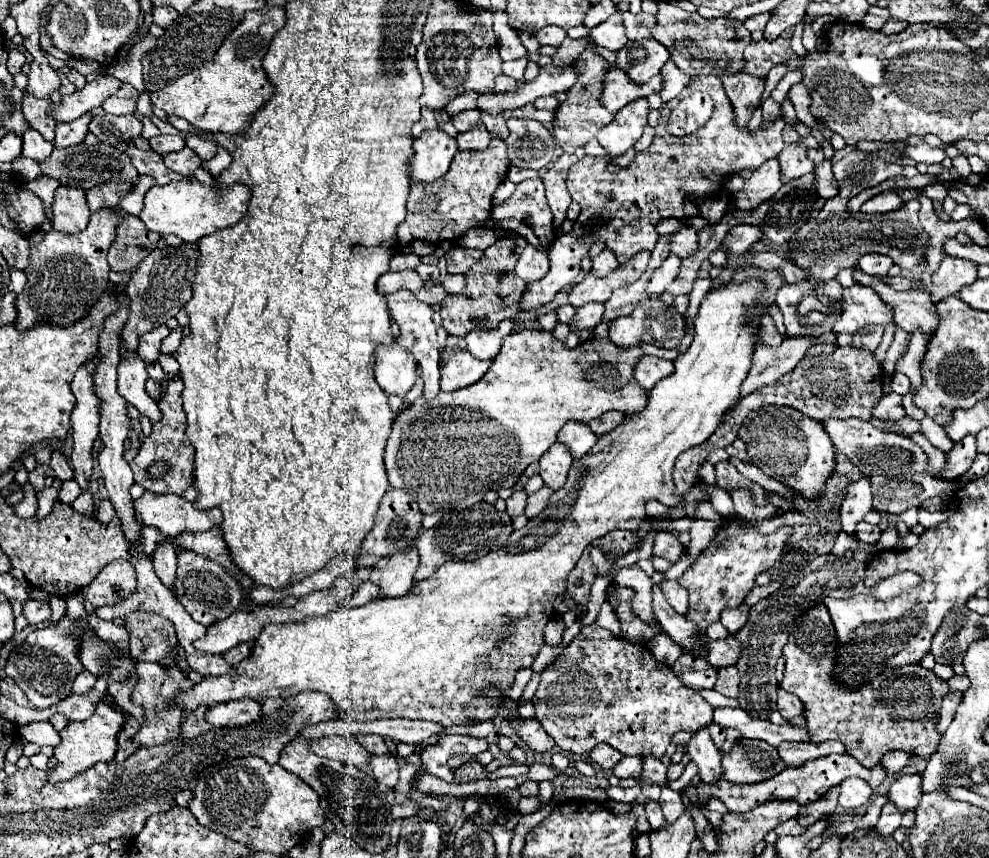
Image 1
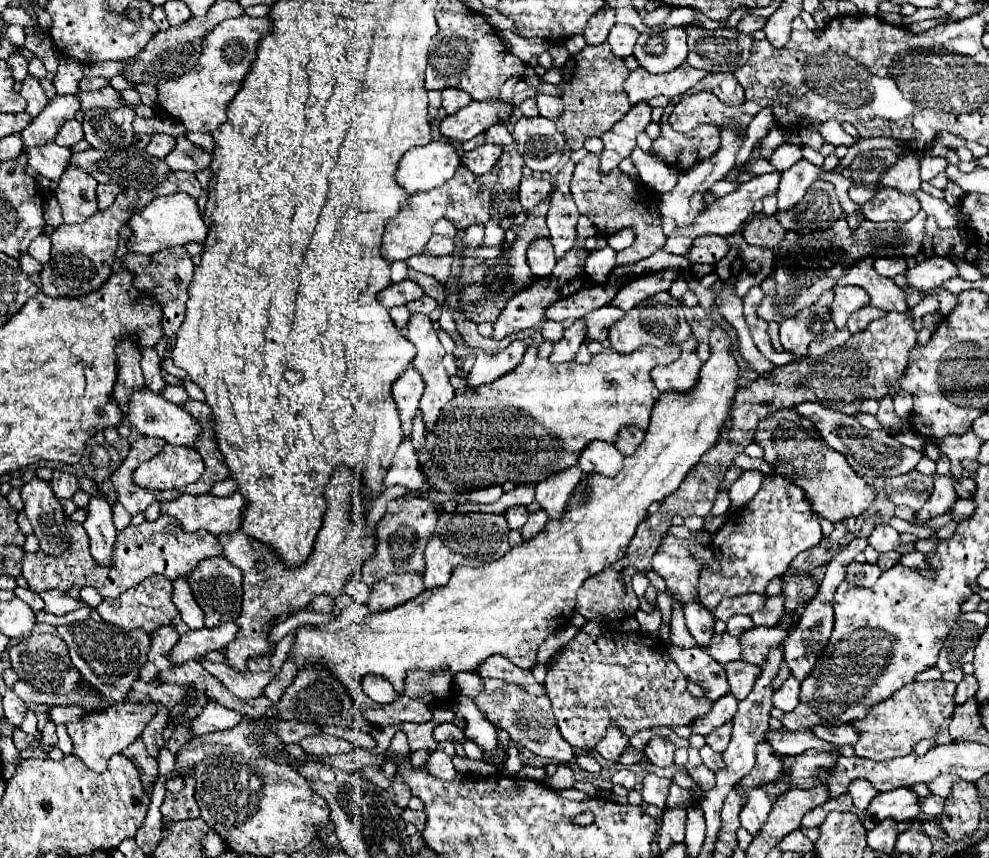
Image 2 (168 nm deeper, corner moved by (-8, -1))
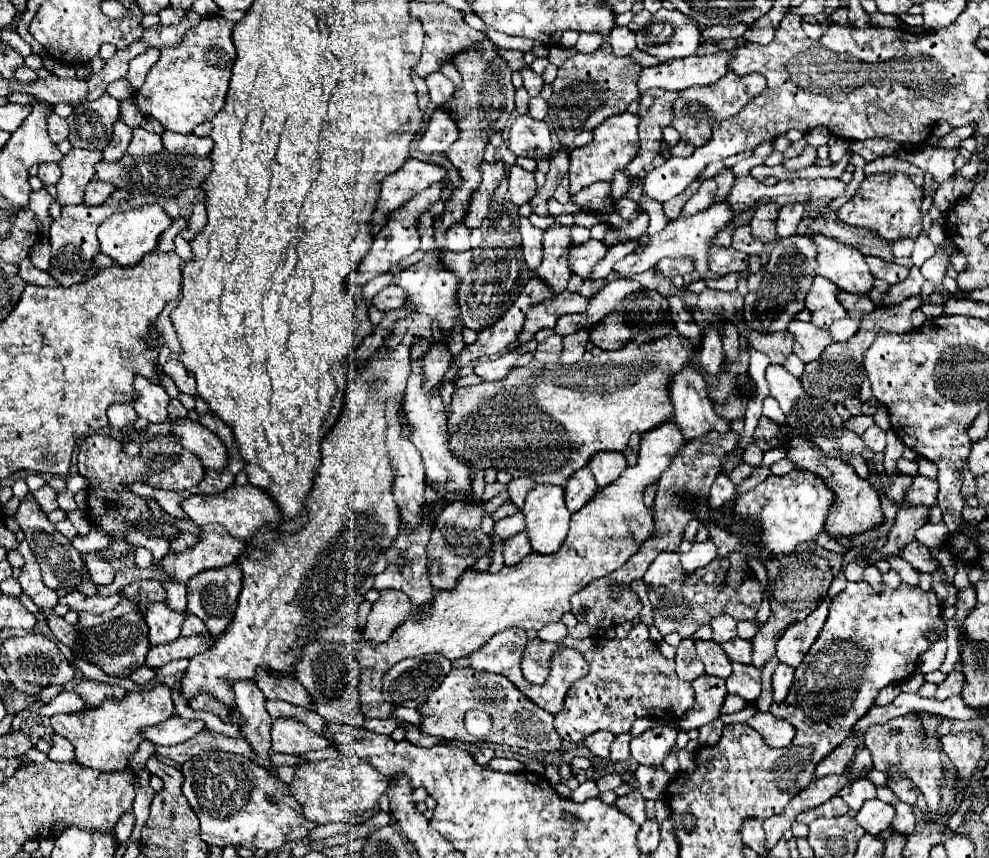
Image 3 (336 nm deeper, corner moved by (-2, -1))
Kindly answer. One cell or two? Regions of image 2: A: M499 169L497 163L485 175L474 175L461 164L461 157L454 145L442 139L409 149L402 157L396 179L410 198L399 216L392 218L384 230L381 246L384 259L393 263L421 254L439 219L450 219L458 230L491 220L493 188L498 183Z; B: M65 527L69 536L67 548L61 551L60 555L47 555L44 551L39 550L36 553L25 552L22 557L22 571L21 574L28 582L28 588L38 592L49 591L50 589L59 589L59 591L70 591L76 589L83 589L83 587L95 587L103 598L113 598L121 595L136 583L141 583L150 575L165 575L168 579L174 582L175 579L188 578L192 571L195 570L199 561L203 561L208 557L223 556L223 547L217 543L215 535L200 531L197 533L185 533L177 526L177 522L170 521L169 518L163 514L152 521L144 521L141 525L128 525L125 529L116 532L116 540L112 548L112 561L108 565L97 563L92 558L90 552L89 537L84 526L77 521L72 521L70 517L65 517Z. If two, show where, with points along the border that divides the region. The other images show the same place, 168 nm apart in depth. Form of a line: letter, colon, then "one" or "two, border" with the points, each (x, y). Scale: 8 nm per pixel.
A: two, border (461, 164), (442, 186), (430, 190), (416, 191), (410, 196)
B: one

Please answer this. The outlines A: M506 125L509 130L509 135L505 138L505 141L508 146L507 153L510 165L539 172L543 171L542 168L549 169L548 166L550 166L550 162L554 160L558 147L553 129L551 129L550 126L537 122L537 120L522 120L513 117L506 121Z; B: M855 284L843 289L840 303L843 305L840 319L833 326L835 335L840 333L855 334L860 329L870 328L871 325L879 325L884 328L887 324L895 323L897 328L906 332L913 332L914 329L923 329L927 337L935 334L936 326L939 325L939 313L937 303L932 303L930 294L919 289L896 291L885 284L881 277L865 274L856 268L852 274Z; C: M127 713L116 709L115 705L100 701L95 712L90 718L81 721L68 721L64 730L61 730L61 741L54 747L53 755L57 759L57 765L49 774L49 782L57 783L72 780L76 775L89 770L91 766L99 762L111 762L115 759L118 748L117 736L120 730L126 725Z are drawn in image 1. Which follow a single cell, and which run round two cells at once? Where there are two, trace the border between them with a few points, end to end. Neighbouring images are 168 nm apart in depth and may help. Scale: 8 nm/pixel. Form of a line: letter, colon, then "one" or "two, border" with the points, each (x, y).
A: one
B: two, border (855, 284), (861, 283), (870, 286), (891, 308), (895, 322)
C: one

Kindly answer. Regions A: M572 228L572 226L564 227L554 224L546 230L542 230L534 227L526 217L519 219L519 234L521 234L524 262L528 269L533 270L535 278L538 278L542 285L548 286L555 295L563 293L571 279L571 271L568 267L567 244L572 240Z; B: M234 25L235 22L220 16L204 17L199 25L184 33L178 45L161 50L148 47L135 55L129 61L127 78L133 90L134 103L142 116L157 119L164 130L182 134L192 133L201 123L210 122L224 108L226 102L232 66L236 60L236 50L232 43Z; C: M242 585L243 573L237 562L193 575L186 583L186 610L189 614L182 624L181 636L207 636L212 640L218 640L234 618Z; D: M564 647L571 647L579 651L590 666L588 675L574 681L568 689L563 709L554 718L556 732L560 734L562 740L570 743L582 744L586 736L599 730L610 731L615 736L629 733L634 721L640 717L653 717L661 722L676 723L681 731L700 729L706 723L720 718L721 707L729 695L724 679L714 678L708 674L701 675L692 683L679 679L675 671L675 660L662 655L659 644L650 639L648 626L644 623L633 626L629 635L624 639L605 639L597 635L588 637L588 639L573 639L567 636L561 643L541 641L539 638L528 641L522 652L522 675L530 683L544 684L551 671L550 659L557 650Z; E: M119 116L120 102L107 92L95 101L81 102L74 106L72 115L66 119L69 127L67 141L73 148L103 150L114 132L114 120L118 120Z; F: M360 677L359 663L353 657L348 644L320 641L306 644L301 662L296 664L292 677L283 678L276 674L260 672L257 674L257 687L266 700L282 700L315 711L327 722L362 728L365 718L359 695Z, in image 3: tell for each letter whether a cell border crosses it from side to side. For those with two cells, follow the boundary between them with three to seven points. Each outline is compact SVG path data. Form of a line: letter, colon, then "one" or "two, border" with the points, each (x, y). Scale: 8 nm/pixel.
A: two, border (544, 230), (542, 233), (542, 258), (533, 270)
B: two, border (161, 50), (157, 60), (145, 74), (141, 85), (133, 91)
C: two, border (189, 614), (197, 616), (205, 624), (210, 636)
D: two, border (691, 683), (694, 692), (693, 702), (676, 723)
E: one
F: two, border (293, 675), (309, 693), (315, 710)

